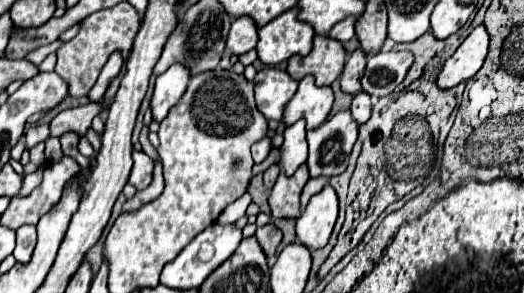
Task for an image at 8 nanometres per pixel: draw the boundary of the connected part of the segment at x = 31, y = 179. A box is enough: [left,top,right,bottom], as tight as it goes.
[17,168,43,197]

